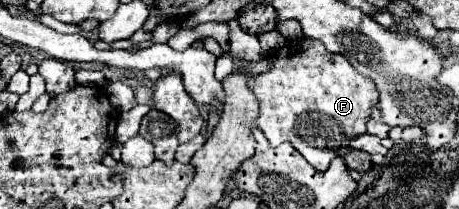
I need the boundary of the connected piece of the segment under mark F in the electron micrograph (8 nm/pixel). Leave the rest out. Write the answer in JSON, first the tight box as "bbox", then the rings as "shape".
{"bbox":[248,38,378,170],"shape":[[[300,38],[270,56],[270,70],[248,80],[260,102],[256,126],[272,146],[290,142],[316,170],[326,170],[336,154],[350,150],[356,134],[366,132],[370,108],[378,104],[374,82],[362,76],[344,56],[328,52],[312,38]]]}

